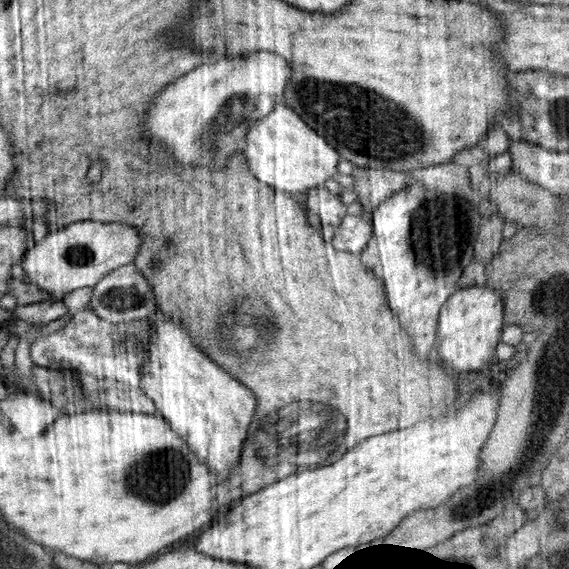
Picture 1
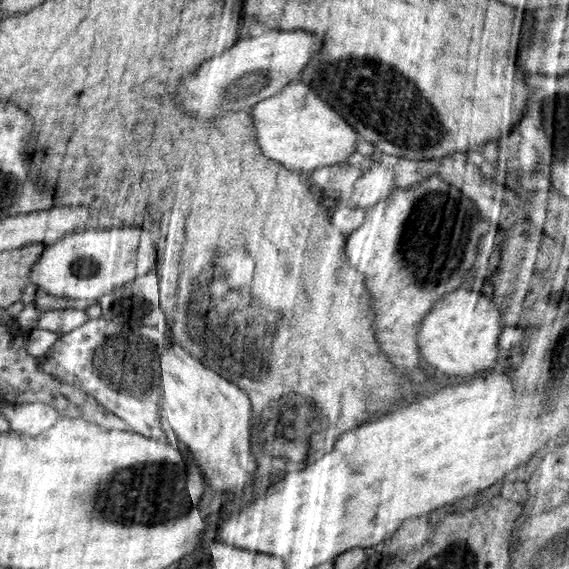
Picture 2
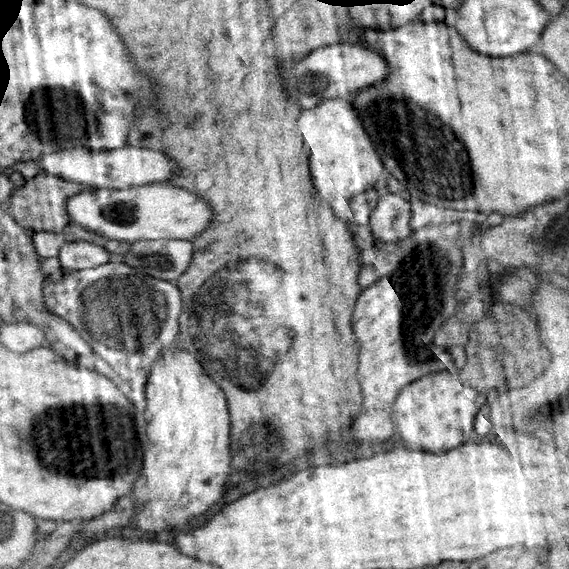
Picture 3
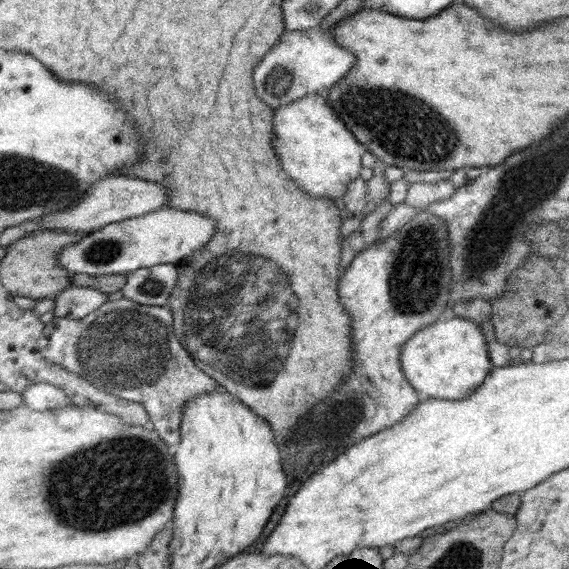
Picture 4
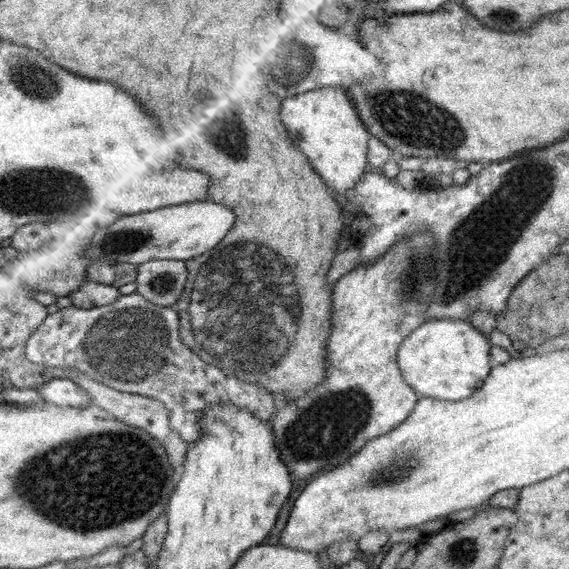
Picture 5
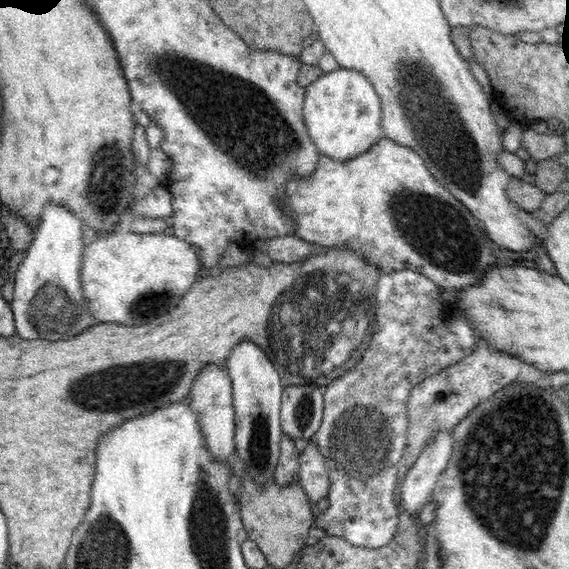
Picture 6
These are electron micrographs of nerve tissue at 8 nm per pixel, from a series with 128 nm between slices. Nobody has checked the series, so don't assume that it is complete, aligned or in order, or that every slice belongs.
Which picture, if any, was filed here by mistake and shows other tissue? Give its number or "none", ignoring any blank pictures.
none

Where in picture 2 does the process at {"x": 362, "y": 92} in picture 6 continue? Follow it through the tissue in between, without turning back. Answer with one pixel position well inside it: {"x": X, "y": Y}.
{"x": 461, "y": 336}

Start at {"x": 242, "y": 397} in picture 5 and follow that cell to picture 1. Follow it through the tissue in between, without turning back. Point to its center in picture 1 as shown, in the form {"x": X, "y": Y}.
{"x": 90, "y": 345}

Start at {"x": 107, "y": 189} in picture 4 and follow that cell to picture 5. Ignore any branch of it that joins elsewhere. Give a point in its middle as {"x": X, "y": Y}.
{"x": 133, "y": 195}

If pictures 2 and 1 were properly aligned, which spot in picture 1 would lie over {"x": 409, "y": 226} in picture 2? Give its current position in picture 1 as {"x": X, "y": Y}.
{"x": 406, "y": 238}

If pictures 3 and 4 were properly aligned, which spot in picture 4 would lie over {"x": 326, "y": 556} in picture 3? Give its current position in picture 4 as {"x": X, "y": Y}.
{"x": 391, "y": 523}

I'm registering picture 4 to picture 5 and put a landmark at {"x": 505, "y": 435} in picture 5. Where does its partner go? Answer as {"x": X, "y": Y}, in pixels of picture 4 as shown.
{"x": 500, "y": 440}

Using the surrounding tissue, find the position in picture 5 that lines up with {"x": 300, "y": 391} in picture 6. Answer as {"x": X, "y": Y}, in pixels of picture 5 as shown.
{"x": 186, "y": 283}

